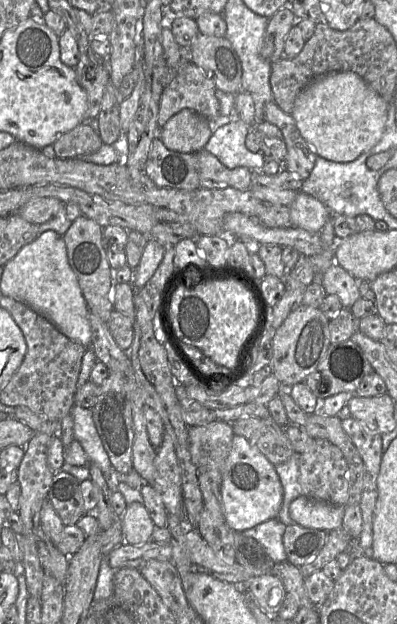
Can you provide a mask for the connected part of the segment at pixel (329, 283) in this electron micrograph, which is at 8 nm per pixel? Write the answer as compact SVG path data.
M336 263L323 273L322 286L327 295L337 296L344 308L350 309L361 297L358 280Z

